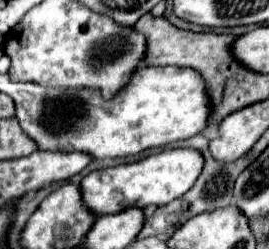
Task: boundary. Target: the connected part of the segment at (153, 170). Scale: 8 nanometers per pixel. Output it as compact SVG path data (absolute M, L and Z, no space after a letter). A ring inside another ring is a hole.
M165 149L157 155L149 155L137 163L125 163L101 171L93 171L79 183L81 199L85 207L101 217L113 215L129 207L149 207L149 205L167 205L183 197L193 183L197 181L203 167L203 157L195 149Z

